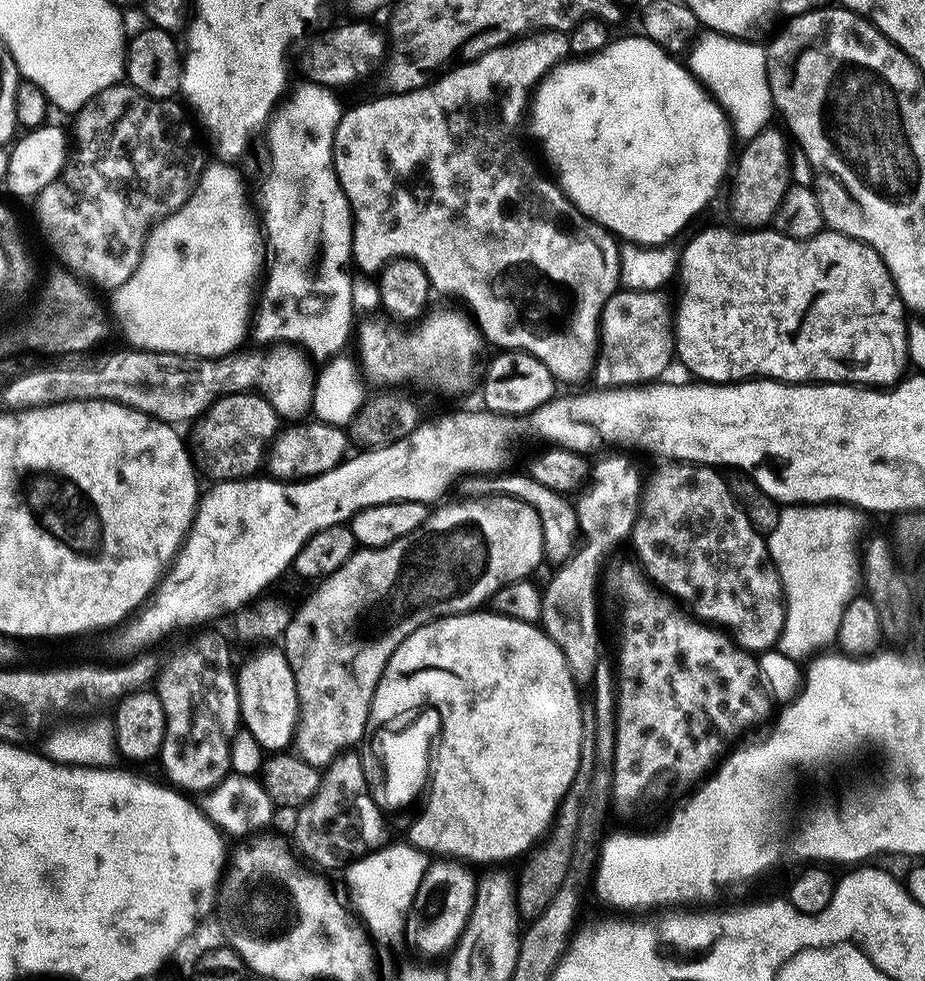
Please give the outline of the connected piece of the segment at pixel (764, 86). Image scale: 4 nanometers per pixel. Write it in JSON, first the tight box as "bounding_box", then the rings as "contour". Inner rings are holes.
{"bounding_box":[686,30,774,141],"contour":[[[708,30],[693,43],[686,56],[686,64],[708,95],[719,104],[728,117],[731,131],[739,139],[741,136],[741,141],[750,141],[769,127],[771,120],[768,119],[774,116],[774,109],[763,43],[737,40],[735,36],[723,36],[720,32]]]}

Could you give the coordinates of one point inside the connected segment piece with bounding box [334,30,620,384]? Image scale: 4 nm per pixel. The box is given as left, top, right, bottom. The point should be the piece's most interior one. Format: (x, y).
(435, 173)

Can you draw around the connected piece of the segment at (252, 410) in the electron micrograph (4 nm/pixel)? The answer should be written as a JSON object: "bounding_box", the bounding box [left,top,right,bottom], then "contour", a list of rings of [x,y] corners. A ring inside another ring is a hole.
{"bounding_box":[190,392,278,481],"contour":[[[232,392],[216,400],[204,413],[191,425],[192,440],[190,436],[190,455],[199,471],[209,476],[209,481],[243,480],[252,478],[261,471],[266,460],[266,453],[273,440],[278,435],[278,417],[276,411],[261,396],[255,392]]]}

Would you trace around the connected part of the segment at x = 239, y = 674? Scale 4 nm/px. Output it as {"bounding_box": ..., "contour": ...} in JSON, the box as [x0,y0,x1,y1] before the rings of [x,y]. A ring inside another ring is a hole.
{"bounding_box":[236,646,300,754],"contour":[[[270,646],[261,647],[264,648],[261,652],[254,653],[241,668],[239,665],[236,672],[236,689],[240,699],[240,719],[243,727],[250,734],[254,734],[254,738],[258,740],[264,750],[273,754],[287,749],[293,743],[296,734],[296,715],[300,711],[298,710],[298,690],[286,654],[279,647],[266,647]]]}

